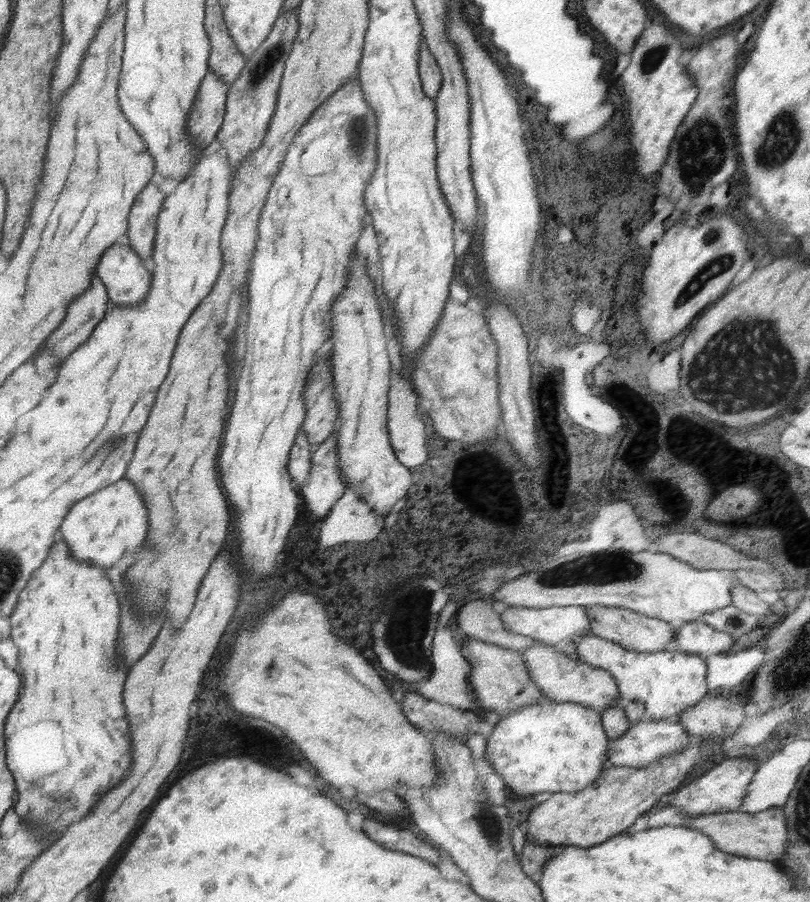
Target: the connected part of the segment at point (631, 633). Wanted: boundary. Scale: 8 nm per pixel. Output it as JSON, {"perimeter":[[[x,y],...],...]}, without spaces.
{"perimeter":[[[586,606],[590,632],[600,638],[612,640],[622,644],[632,652],[664,652],[674,638],[676,629],[671,623],[657,618],[650,618],[644,614],[637,614],[628,608],[614,608],[614,606]]]}

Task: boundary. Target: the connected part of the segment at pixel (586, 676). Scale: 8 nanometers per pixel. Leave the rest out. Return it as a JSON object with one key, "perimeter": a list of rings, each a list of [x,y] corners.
{"perimeter":[[[534,644],[532,648],[526,648],[521,652],[530,673],[530,679],[540,687],[540,691],[547,698],[554,702],[576,702],[600,713],[612,708],[616,700],[621,700],[614,677],[602,668],[592,668],[580,658],[568,658],[552,645]]]}

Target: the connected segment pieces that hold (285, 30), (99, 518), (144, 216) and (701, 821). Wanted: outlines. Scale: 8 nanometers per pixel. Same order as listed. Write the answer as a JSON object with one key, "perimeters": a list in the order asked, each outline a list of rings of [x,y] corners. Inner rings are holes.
{"perimeters":[[[[298,9],[280,14],[266,40],[248,59],[241,76],[229,85],[228,97],[226,97],[226,115],[224,115],[217,138],[220,146],[228,154],[233,175],[242,166],[242,162],[254,150],[258,150],[262,146],[262,140],[266,136],[268,124],[270,124],[276,108],[281,77],[285,70],[286,59],[288,59],[294,39],[296,39],[296,33],[298,33]]],[[[118,480],[118,483],[102,488],[106,492],[96,492],[94,496],[86,496],[70,510],[66,516],[65,522],[62,523],[62,540],[69,547],[69,556],[74,557],[74,560],[110,570],[118,558],[122,558],[124,554],[130,554],[136,546],[140,546],[146,538],[146,508],[142,498],[138,496],[138,492],[134,490],[134,486],[128,480]]],[[[149,182],[137,196],[129,213],[129,230],[126,232],[130,237],[129,246],[147,264],[154,252],[157,220],[165,198],[165,194],[158,188],[158,185]]],[[[772,807],[756,814],[746,812],[716,812],[704,816],[681,816],[680,825],[696,829],[712,839],[716,849],[743,857],[754,857],[760,860],[777,861],[786,855],[790,846],[788,826],[783,807]]]]}

